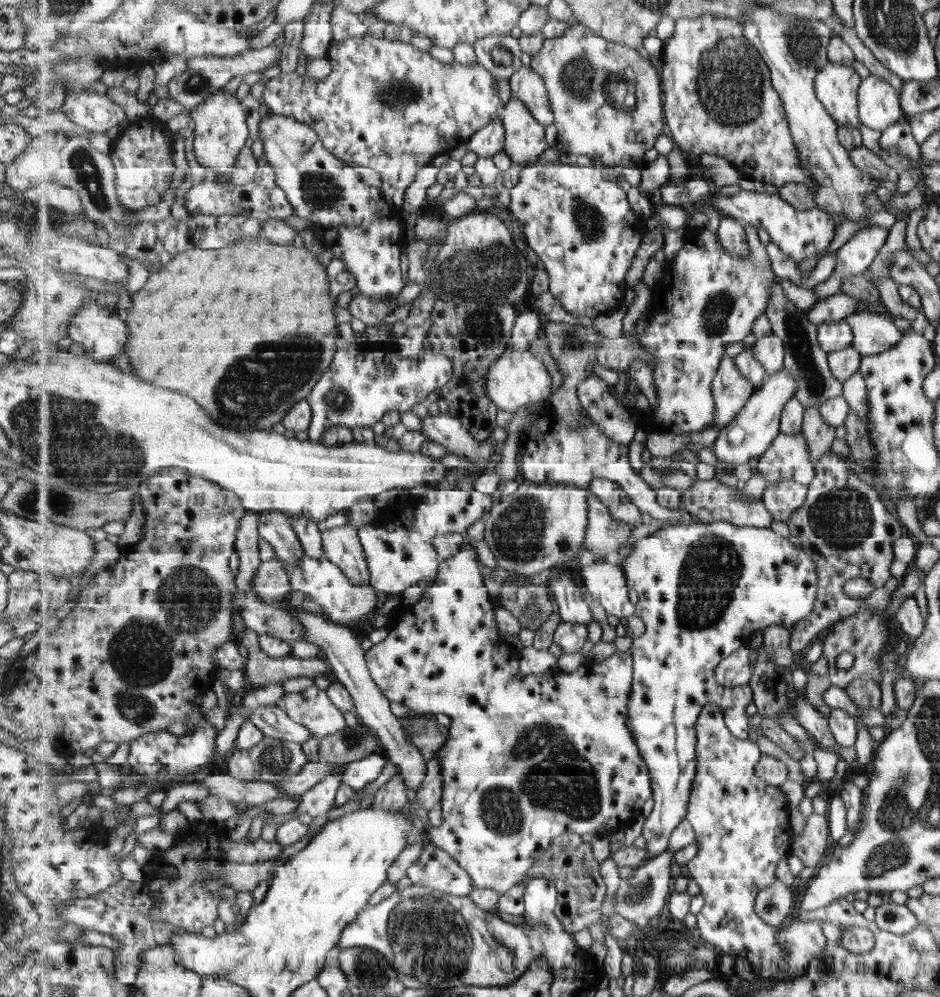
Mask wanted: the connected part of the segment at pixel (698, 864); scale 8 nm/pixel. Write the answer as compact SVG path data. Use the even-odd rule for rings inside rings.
M706 704L698 719L698 773L695 776L691 802L686 819L696 833L697 856L687 868L690 877L700 887L704 905L696 914L699 936L708 946L732 957L745 958L756 976L772 980L801 979L808 974L811 960L819 956L827 938L822 933L820 922L788 921L784 926L775 926L763 920L756 911L756 898L765 887L777 882L777 865L791 854L794 832L789 825L790 803L782 787L774 787L759 778L757 767L762 760L761 750L755 742L735 737L728 728L727 718L718 704Z

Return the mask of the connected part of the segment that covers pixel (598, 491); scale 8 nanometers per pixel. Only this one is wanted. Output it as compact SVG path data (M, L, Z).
M605 477L593 479L590 490L603 504L609 507L611 515L621 523L631 523L639 526L642 510L631 500L631 496L615 480Z

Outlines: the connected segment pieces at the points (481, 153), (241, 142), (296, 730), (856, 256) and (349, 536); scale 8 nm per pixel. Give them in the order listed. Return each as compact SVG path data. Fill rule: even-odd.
M502 116L493 120L487 126L475 132L469 140L467 148L478 157L492 157L505 150L506 130Z
M223 89L209 95L203 104L192 109L193 150L196 160L214 176L227 177L233 171L233 167L239 159L239 153L245 148L245 142L249 138L247 115L248 109L244 104L241 104L241 99L237 97L237 94L229 94Z
M279 704L257 708L250 714L249 720L263 732L265 737L289 740L296 744L304 744L312 737L311 732L292 720Z
M876 227L853 236L853 239L836 253L835 273L827 282L823 281L821 286L815 288L814 292L819 295L819 300L841 293L846 278L866 273L879 256L879 250L886 244L887 236L887 228Z
M353 525L325 530L322 533L326 557L343 568L353 584L372 586L367 553Z

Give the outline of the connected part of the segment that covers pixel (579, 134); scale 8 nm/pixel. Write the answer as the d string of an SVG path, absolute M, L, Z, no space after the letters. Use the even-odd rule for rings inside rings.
M573 25L567 28L563 34L555 38L547 38L545 44L543 44L543 50L539 54L535 54L531 58L531 66L537 71L545 80L547 90L549 92L549 98L551 100L552 109L555 113L555 126L558 130L559 144L568 152L569 158L574 156L587 156L591 160L598 160L607 167L614 168L639 168L642 169L648 165L645 162L645 154L655 148L655 142L659 140L661 134L665 134L665 114L664 114L664 90L662 89L661 71L655 67L656 61L651 57L643 58L635 47L629 47L621 43L614 43L606 38L597 38L597 35L589 34L585 30L584 25Z

